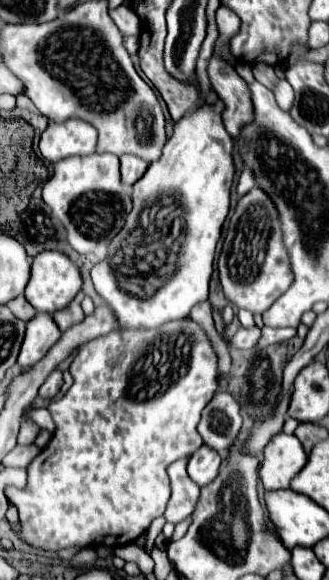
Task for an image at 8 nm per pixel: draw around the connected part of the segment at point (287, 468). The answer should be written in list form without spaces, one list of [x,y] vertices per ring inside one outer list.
[[[285,432],[275,434],[265,446],[265,458],[261,462],[261,482],[265,490],[289,488],[289,482],[307,462],[307,454],[295,436]]]

